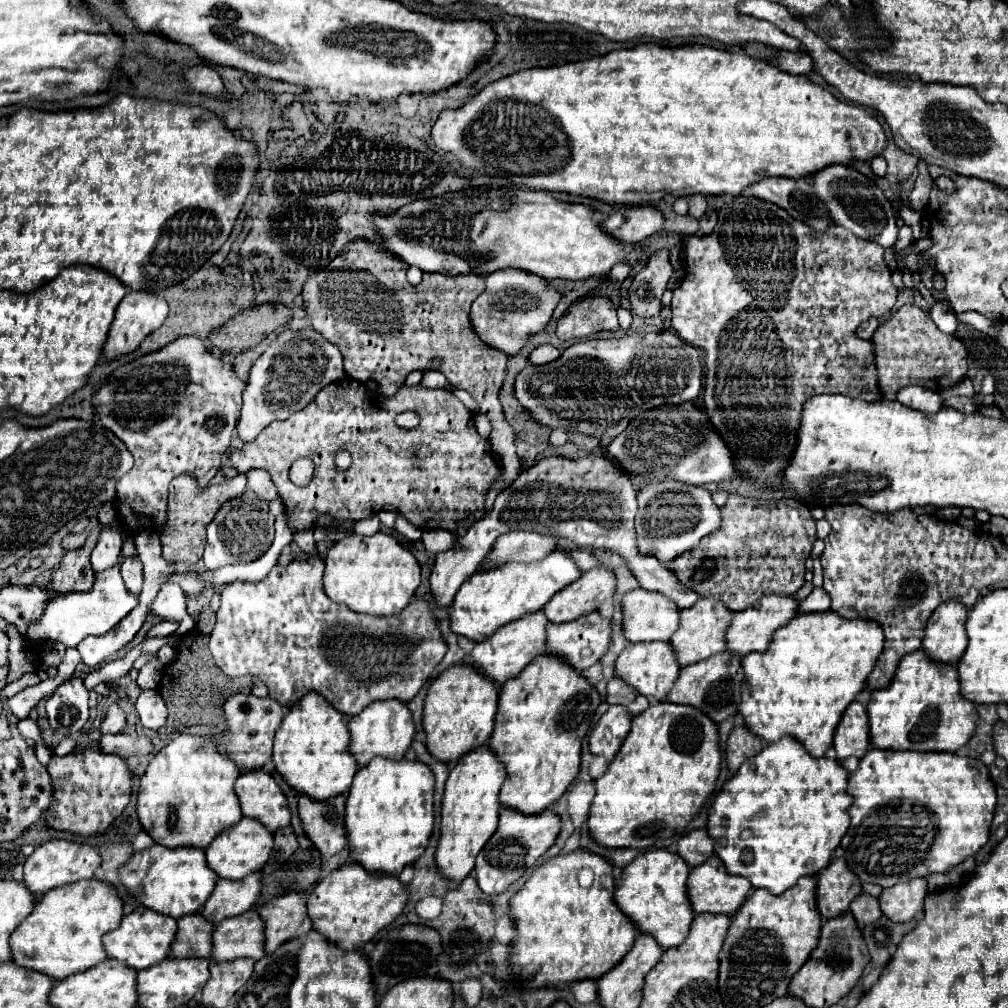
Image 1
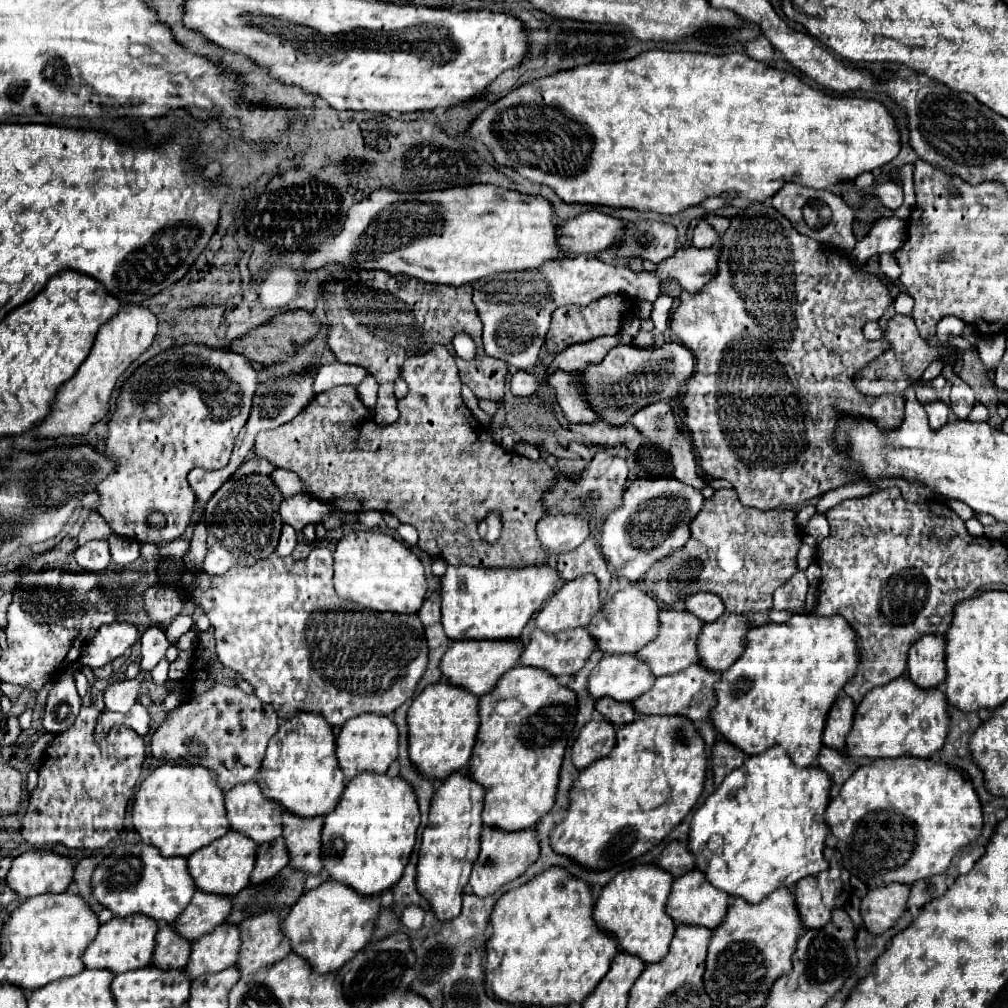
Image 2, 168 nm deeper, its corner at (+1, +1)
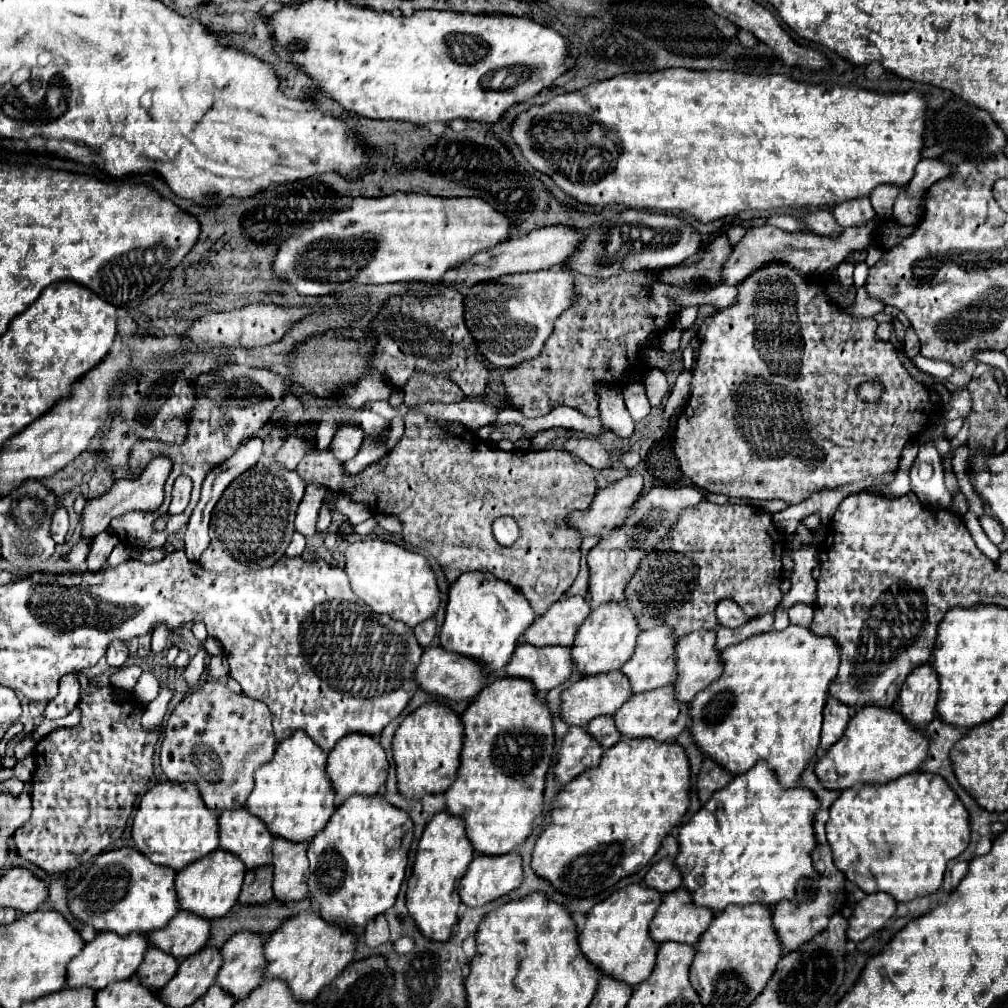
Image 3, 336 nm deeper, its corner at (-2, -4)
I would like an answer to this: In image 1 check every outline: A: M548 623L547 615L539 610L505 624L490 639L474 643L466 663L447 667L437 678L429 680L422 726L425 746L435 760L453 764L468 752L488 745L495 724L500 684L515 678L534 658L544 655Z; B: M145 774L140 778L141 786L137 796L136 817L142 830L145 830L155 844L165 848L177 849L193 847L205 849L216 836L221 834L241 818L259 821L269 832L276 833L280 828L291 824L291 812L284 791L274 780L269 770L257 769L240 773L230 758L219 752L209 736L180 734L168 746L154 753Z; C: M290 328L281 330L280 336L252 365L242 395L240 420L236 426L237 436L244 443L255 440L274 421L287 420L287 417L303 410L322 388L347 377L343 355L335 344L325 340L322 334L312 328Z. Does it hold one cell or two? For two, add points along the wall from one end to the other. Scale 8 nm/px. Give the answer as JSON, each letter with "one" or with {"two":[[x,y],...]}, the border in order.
{"A":{"two":[[465,663],[472,664],[499,685]]},"B":{"two":[[240,773],[234,781],[233,790],[238,800],[240,812],[244,816]]},"C":"one"}

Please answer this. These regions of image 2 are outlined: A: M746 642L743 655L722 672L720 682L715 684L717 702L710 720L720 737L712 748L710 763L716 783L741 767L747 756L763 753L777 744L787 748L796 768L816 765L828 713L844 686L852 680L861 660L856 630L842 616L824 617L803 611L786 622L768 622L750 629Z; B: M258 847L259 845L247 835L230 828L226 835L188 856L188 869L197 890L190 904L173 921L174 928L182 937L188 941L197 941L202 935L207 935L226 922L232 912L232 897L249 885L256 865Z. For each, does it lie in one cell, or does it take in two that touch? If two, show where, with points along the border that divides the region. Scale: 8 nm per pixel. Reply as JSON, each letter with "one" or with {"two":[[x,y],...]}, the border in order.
{"A":{"two":[[720,737],[724,737],[747,755]]},"B":{"two":[[197,890],[228,894],[231,897]]}}

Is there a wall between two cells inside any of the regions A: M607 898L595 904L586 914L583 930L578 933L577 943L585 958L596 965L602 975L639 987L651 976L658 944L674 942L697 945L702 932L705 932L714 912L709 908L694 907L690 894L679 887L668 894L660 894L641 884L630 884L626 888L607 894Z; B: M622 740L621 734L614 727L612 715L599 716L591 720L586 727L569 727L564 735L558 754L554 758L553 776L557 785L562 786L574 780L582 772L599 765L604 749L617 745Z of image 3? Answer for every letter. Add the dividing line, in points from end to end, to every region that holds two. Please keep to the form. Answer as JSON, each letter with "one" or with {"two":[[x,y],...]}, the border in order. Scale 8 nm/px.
{"A":{"two":[[662,895],[659,906],[648,924],[648,936],[657,945]]},"B":{"two":[[586,727],[585,731],[604,748]]}}

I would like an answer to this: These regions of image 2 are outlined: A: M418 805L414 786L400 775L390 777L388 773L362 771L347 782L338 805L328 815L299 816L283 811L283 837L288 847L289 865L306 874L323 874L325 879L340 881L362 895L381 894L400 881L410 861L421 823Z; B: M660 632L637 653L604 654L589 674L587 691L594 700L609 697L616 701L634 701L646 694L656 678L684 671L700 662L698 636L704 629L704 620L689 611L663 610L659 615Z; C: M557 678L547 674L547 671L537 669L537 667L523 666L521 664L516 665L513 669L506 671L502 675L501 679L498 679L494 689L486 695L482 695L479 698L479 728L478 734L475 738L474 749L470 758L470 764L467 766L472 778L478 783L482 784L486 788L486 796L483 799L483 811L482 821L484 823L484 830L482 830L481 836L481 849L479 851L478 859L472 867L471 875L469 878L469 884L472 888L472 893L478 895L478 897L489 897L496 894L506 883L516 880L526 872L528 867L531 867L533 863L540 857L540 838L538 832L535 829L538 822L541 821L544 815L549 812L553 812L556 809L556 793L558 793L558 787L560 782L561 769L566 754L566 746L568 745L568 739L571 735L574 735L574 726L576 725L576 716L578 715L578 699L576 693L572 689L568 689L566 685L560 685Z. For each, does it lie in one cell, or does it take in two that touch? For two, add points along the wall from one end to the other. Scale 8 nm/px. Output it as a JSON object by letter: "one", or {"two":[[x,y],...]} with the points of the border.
{"A":{"two":[[326,816],[321,828],[322,873]]},"B":{"two":[[637,653],[649,665],[650,671],[656,677]]},"C":{"two":[[485,826],[495,826],[504,830],[517,830],[526,827],[534,828]]}}

